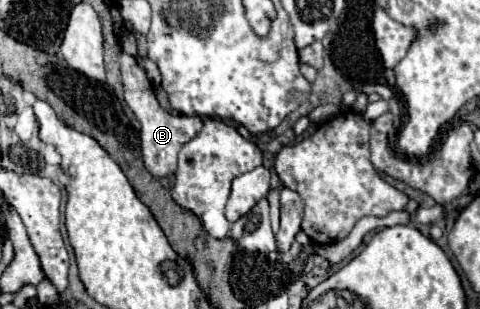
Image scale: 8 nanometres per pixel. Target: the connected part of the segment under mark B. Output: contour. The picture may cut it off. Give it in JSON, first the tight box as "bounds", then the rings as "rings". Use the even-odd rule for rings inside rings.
{"bounds":[121,55,203,177],"rings":[[[121,55],[121,75],[123,75],[123,87],[125,87],[125,101],[129,109],[139,117],[141,121],[141,153],[145,167],[155,177],[165,177],[175,173],[177,169],[177,153],[179,149],[189,143],[201,129],[203,119],[201,117],[187,117],[187,115],[173,115],[157,103],[157,97],[153,93],[151,81],[147,79],[145,71],[137,65],[137,59],[131,55]]]}

